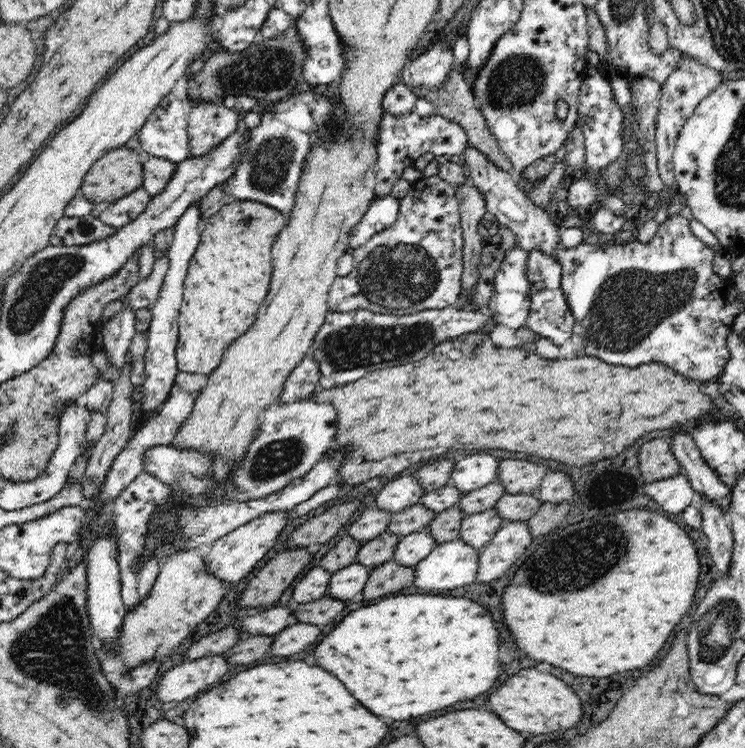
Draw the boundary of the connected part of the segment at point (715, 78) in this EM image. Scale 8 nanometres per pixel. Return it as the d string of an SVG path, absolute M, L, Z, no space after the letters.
M688 57L661 84L661 99L656 115L654 134L658 172L666 187L670 187L675 183L673 152L680 129L688 118L694 114L698 104L700 104L699 102L720 86L720 83L723 81L722 77L718 74L718 71L708 67L708 65L700 64L698 61L692 59L692 57Z

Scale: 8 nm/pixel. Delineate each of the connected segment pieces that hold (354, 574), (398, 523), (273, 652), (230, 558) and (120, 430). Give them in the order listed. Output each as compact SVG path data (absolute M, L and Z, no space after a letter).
M357 562L331 573L325 596L344 603L359 598L371 569Z
M416 503L408 508L402 509L402 512L392 513L390 522L386 526L386 530L397 537L408 536L413 532L426 529L428 522L434 518L436 514Z
M293 622L285 629L282 629L280 634L272 636L274 642L272 642L267 656L292 656L296 652L302 652L310 644L316 644L320 634L322 632L320 632L318 626Z
M288 511L266 513L256 520L251 520L249 523L235 528L226 536L215 540L208 555L202 556L204 565L206 565L206 573L214 575L220 581L230 585L234 585L242 578L246 578L260 564L260 560L266 556L266 552L272 546L275 546L278 534L288 524L286 518L288 518Z
M131 366L122 367L122 376L118 380L113 382L113 397L108 406L108 410L105 412L107 418L106 430L103 432L103 436L95 443L94 448L89 454L89 459L85 469L85 473L80 480L80 487L82 487L82 495L89 501L97 500L101 495L102 487L104 486L107 474L110 472L110 467L114 462L118 453L124 449L128 442L132 440L133 436L133 424L132 424L132 401L130 401L130 394L136 391L130 381L130 372L132 372Z

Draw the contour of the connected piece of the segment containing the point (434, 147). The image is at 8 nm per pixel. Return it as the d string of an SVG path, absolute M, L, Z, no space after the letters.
M414 112L408 116L391 116L385 114L382 118L382 124L379 124L377 134L377 185L375 188L375 196L386 196L390 194L392 186L396 184L396 180L402 178L404 168L413 166L416 160L423 154L430 153L436 156L463 156L464 151L470 147L468 135L462 125L453 122L451 119L439 115L428 116L428 118L420 118Z

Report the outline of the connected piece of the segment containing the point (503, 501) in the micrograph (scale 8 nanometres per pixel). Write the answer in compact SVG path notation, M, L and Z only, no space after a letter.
M504 493L494 507L504 522L526 522L538 512L542 504L543 502L536 498L536 494L511 495Z

